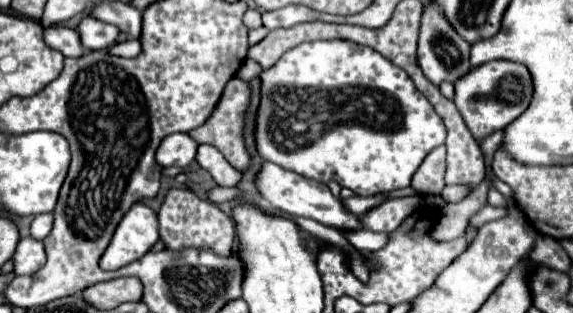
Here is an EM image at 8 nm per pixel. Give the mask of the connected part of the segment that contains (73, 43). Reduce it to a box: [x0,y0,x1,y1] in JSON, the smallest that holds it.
[45,25,85,57]

